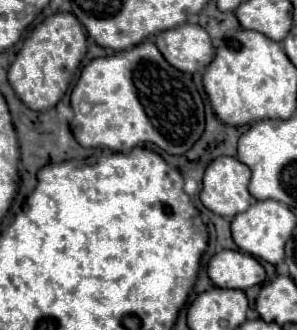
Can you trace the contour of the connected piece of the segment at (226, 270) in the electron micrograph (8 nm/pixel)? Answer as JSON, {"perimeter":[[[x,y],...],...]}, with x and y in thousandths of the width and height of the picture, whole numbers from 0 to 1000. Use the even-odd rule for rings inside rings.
{"perimeter":[[[744,758],[704,788],[704,842],[737,873],[832,879],[892,848],[892,812],[879,794],[805,758]]]}

